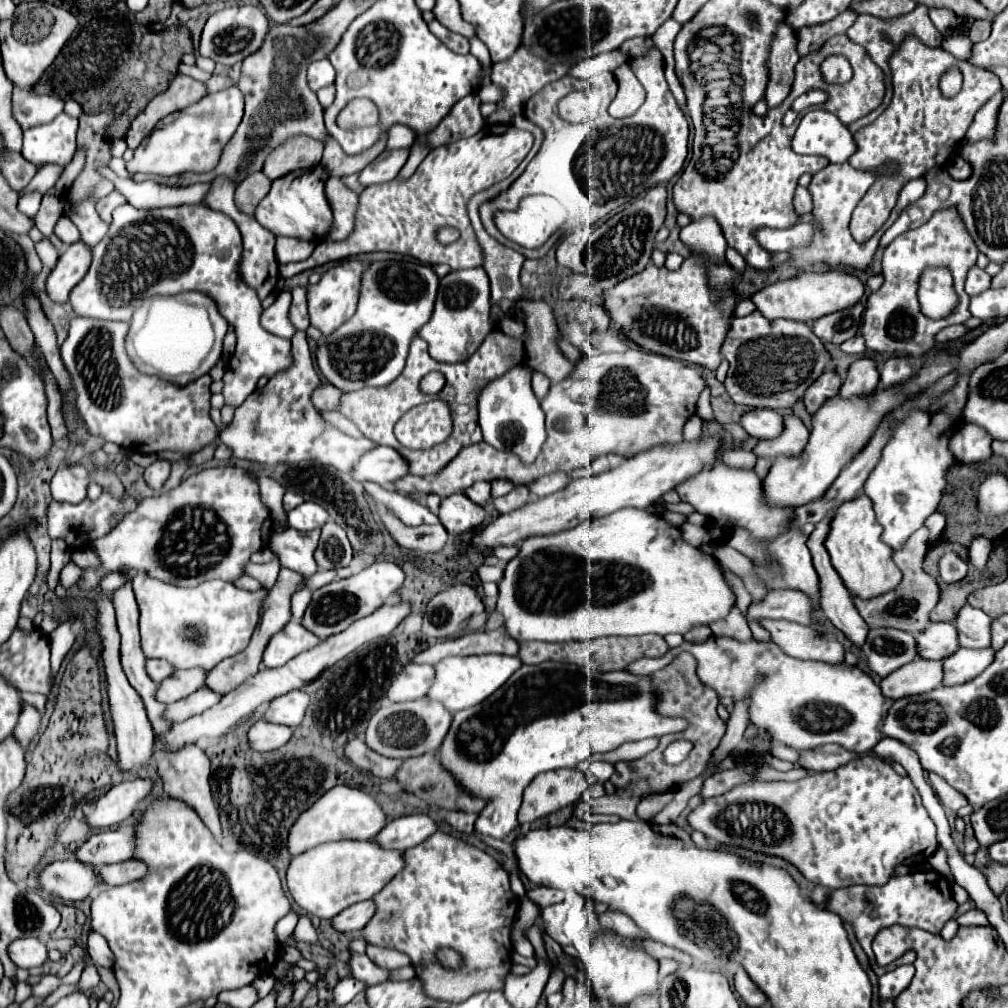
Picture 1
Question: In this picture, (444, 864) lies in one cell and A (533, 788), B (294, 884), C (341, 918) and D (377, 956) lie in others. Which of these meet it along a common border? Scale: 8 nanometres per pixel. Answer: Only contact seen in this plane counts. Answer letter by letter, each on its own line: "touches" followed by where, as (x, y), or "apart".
A: apart
B: touches (392, 877)
C: touches (370, 917)
D: touches (393, 949)

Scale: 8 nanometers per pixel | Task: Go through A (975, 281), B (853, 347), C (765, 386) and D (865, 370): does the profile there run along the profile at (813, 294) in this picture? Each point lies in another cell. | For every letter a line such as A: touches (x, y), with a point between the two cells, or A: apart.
A: apart
B: apart
C: touches (782, 318)
D: apart

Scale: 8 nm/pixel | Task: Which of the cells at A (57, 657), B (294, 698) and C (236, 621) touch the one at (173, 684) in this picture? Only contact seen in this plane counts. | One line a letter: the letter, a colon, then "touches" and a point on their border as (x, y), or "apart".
A: apart
B: apart
C: touches (191, 668)

